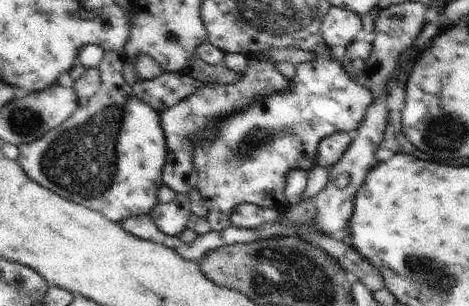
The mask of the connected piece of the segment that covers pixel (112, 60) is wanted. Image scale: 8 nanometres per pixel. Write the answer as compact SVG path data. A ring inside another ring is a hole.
M104 51L99 61L102 71L101 85L97 93L80 105L69 119L49 130L43 137L18 146L18 162L23 171L39 185L50 189L65 199L102 213L109 221L121 223L133 215L150 215L160 207L158 191L164 184L163 168L166 162L167 143L160 120L160 113L134 94L125 82L122 72L121 51Z

